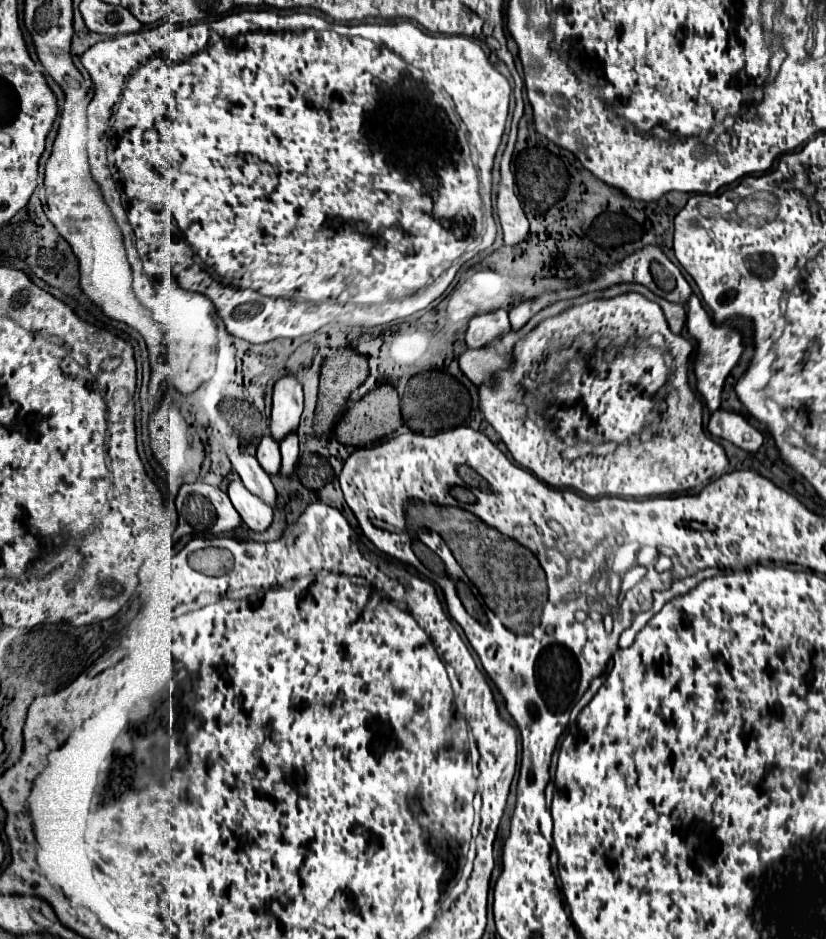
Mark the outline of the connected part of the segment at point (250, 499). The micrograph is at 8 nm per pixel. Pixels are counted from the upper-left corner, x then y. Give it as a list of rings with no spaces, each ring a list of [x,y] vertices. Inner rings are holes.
[[[230,482],[228,496],[250,530],[264,532],[272,524],[272,508],[248,492],[242,482]]]

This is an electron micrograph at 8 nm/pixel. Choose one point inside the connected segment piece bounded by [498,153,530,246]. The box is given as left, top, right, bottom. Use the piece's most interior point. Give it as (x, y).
(513, 218)

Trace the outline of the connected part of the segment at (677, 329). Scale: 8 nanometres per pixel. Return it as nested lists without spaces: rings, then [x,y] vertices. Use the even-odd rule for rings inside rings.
[[[656,298],[656,302],[662,308],[668,324],[670,324],[670,330],[674,334],[680,334],[684,324],[686,324],[686,310],[684,310],[684,306],[676,306],[676,304],[672,304],[668,300],[662,300],[662,298]]]

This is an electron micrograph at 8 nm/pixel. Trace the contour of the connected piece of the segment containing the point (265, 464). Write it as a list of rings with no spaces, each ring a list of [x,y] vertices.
[[[266,434],[258,446],[256,460],[268,474],[278,474],[280,472],[280,448],[278,442],[272,440],[270,434]]]

